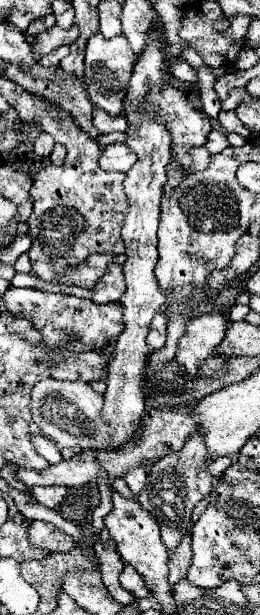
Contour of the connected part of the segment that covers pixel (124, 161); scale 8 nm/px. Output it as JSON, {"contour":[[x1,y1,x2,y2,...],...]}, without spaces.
{"contour":[[126,143,106,145,100,157,100,167,104,171,120,171,126,173,136,163,136,153]]}

